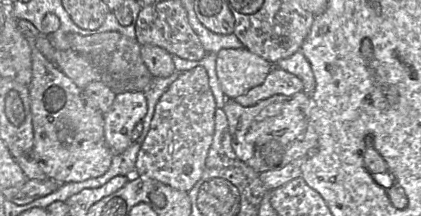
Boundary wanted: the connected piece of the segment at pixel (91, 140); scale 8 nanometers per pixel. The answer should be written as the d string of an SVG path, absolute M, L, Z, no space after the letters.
M26 19L16 24L31 47L32 79L29 85L34 157L50 179L60 183L81 182L103 175L113 154L105 141L104 114L94 100L50 62L36 47L38 29Z

